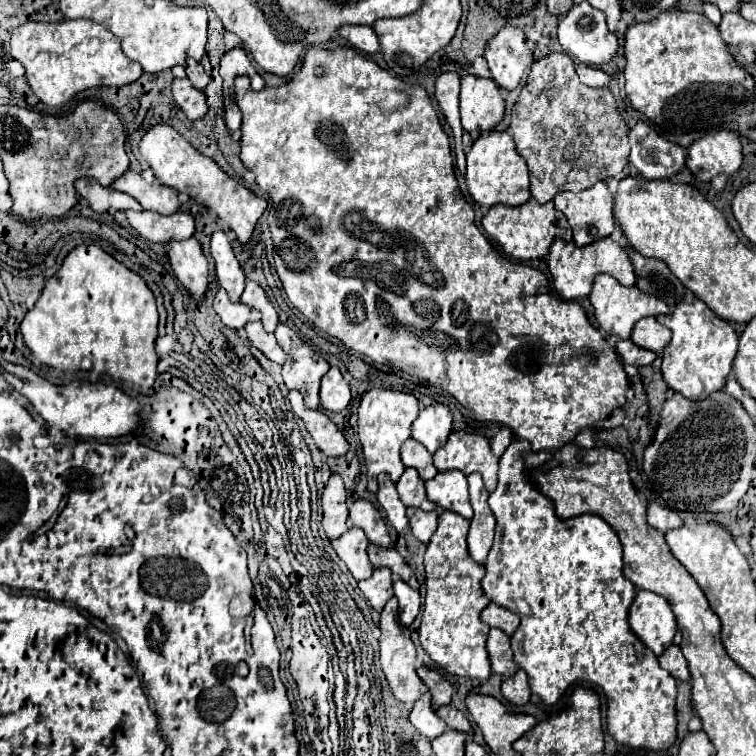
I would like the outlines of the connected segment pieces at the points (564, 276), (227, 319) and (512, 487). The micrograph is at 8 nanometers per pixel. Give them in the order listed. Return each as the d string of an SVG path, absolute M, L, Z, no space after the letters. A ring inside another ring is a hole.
M603 237L595 243L589 243L585 247L577 247L573 241L567 243L563 239L555 239L551 243L549 249L549 271L553 277L553 287L559 293L559 297L571 301L571 299L579 299L579 297L587 297L593 285L595 275L599 273L607 273L611 277L615 277L621 285L629 287L635 283L635 275L633 275L633 267L629 267L629 255L627 251L613 241L611 237Z
M219 289L213 301L215 313L221 317L221 321L231 329L241 329L249 321L257 321L261 317L259 311L243 305L243 303L231 303L225 289Z
M513 441L499 459L499 483L489 495L489 507L497 519L497 527L481 587L493 603L521 617L517 631L511 635L511 649L517 665L529 677L531 691L539 695L545 705L555 705L567 687L575 683L593 683L605 693L607 729L617 743L633 749L667 751L677 739L677 687L673 675L659 667L653 651L649 651L629 629L627 611L633 603L635 585L621 573L623 551L619 537L599 515L583 513L567 521L555 515L553 501L537 493L529 477L525 477L527 467L543 465L549 457L551 453L547 451L533 453L529 443ZM515 599L527 603L527 613L519 613Z

